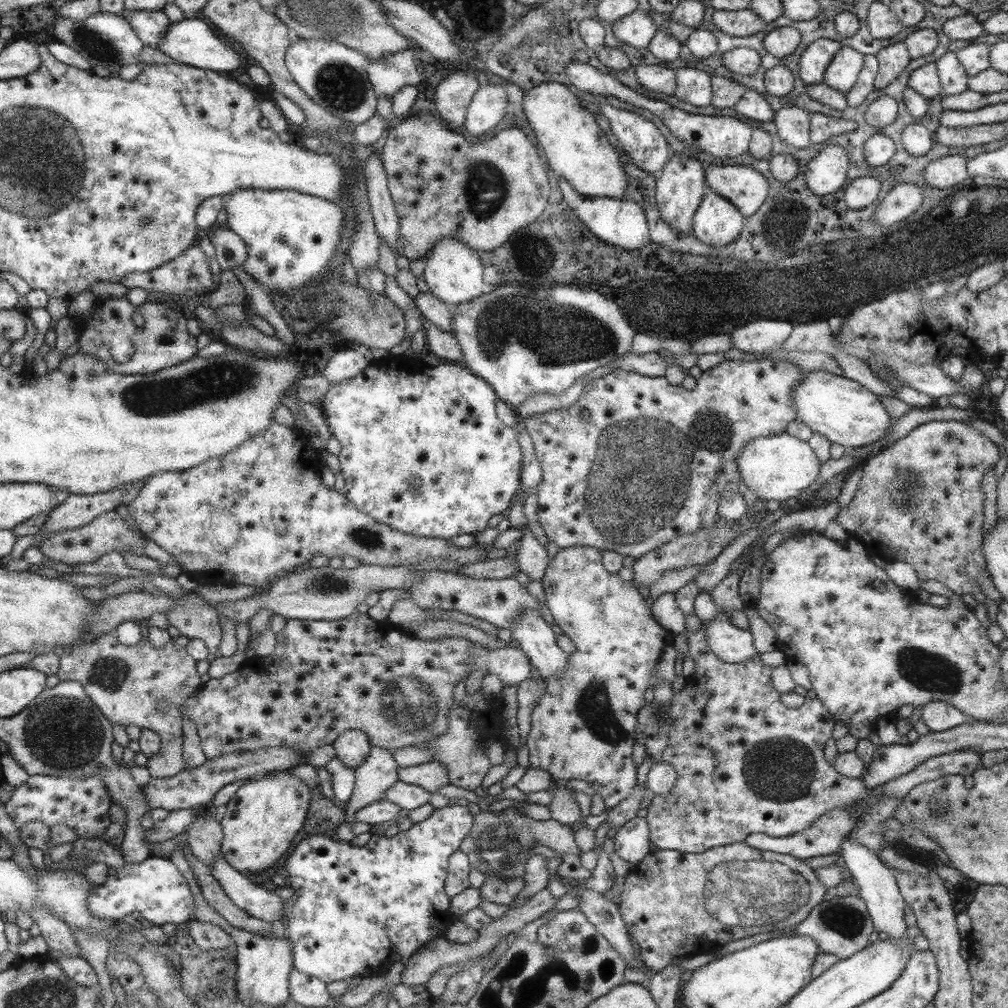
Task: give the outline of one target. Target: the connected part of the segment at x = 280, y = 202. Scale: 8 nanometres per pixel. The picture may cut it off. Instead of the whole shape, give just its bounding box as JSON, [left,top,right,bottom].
[225,190,342,298]

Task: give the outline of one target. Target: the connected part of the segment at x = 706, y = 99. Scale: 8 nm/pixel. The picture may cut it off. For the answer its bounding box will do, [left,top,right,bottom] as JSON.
[674,68,712,108]

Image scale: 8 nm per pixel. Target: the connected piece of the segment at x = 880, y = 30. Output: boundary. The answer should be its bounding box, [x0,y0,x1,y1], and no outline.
[866,1,903,41]

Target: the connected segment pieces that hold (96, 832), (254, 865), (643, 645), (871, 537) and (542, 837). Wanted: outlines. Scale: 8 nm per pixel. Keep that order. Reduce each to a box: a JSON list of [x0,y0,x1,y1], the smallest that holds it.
[[6,774,114,838],[221,771,312,875],[526,546,670,808],[836,421,1002,603],[461,807,581,879]]

